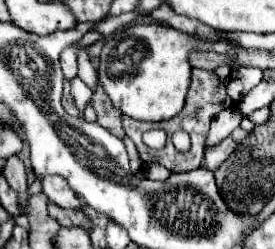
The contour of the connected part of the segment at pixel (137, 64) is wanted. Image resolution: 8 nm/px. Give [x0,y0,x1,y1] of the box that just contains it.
[98,24,216,122]

